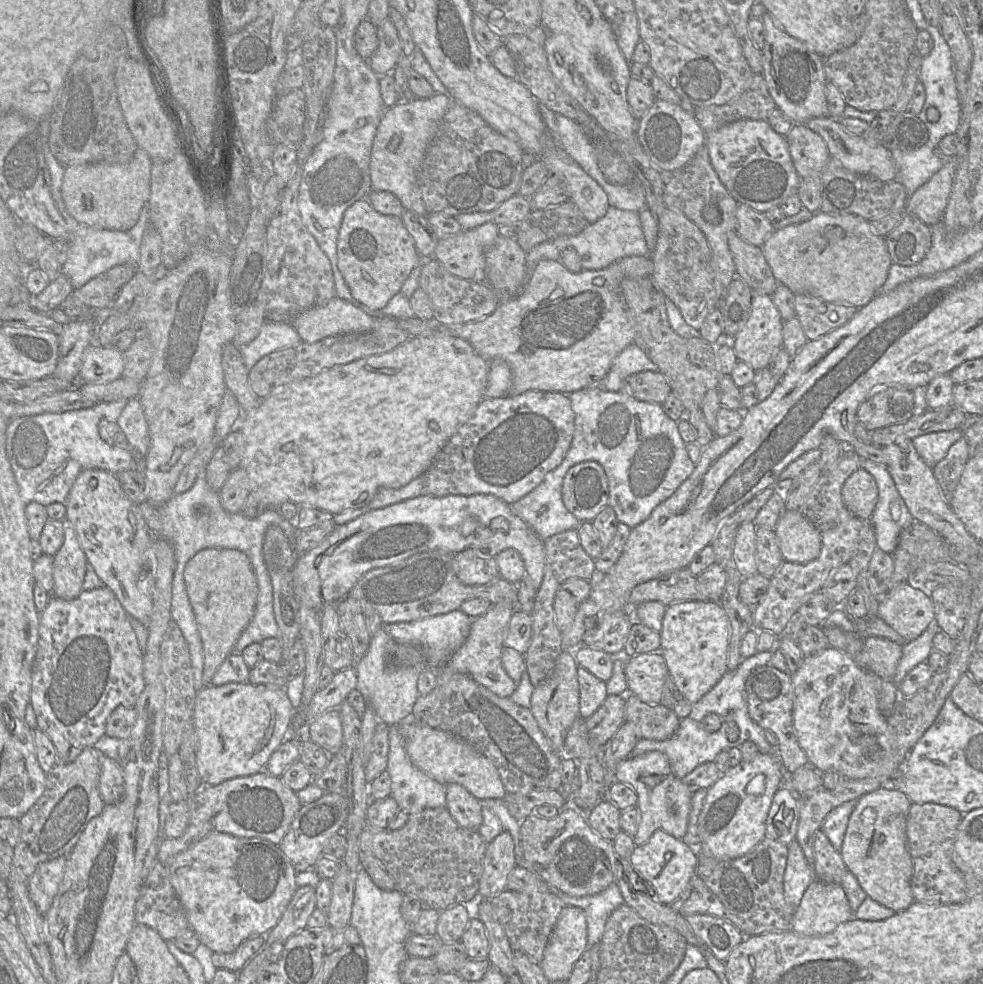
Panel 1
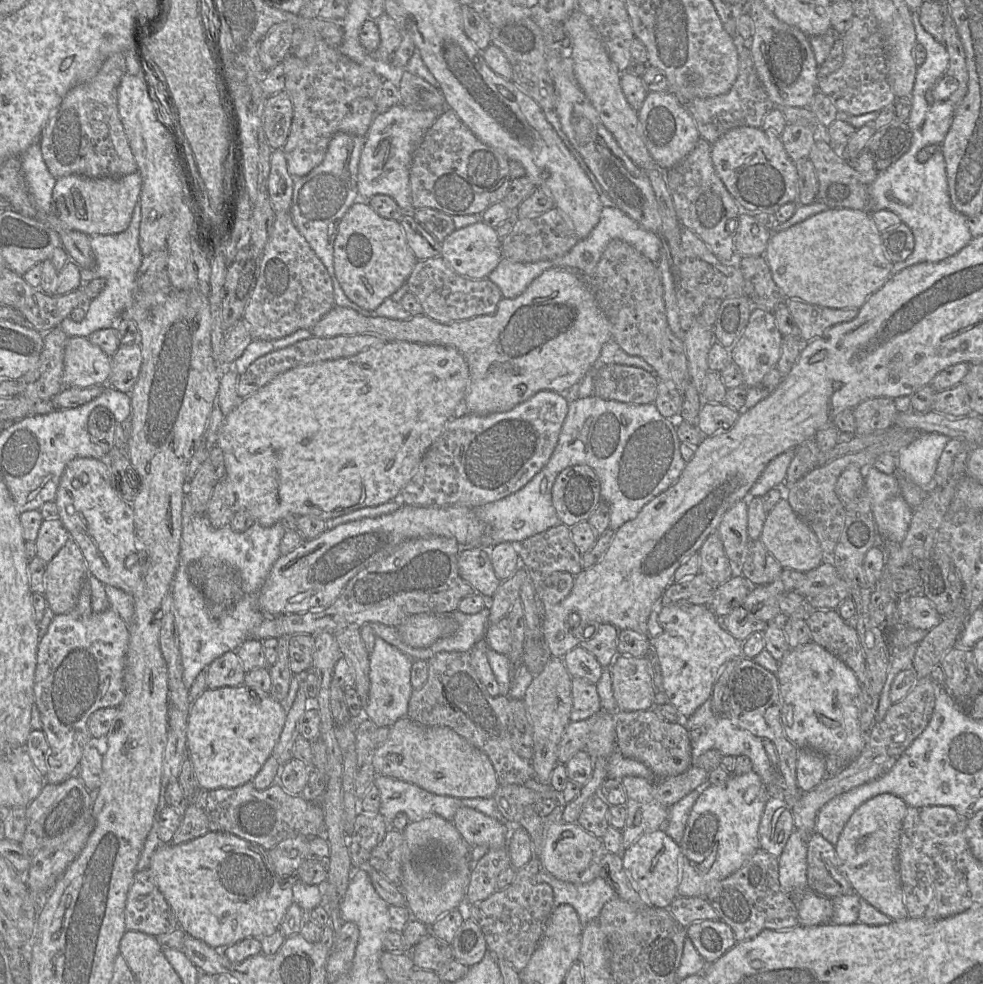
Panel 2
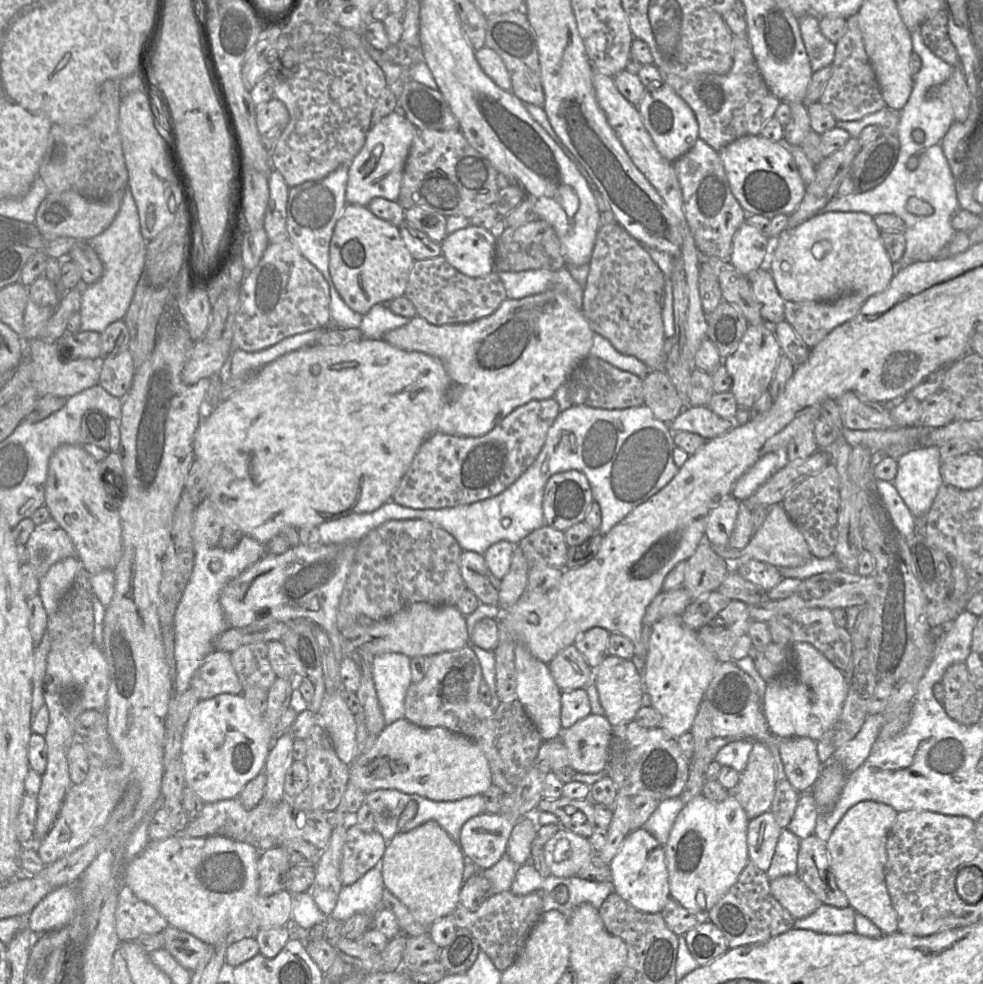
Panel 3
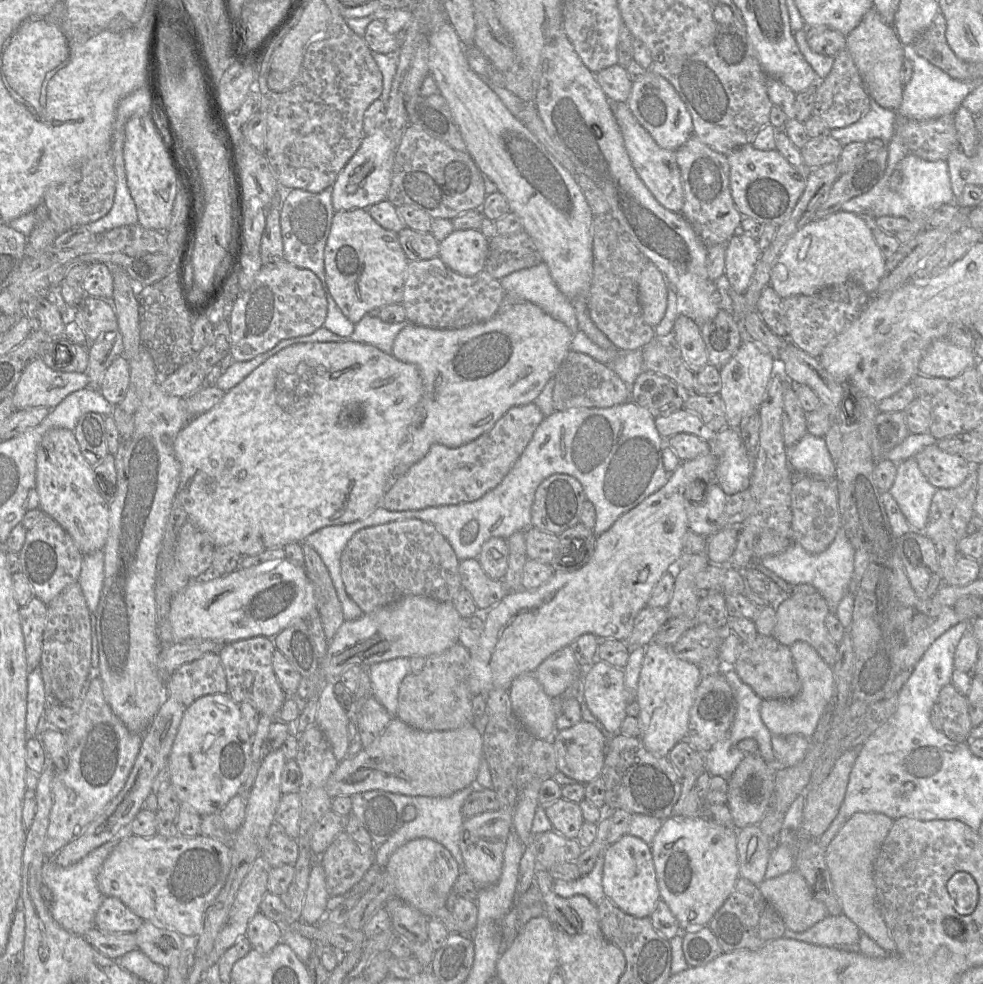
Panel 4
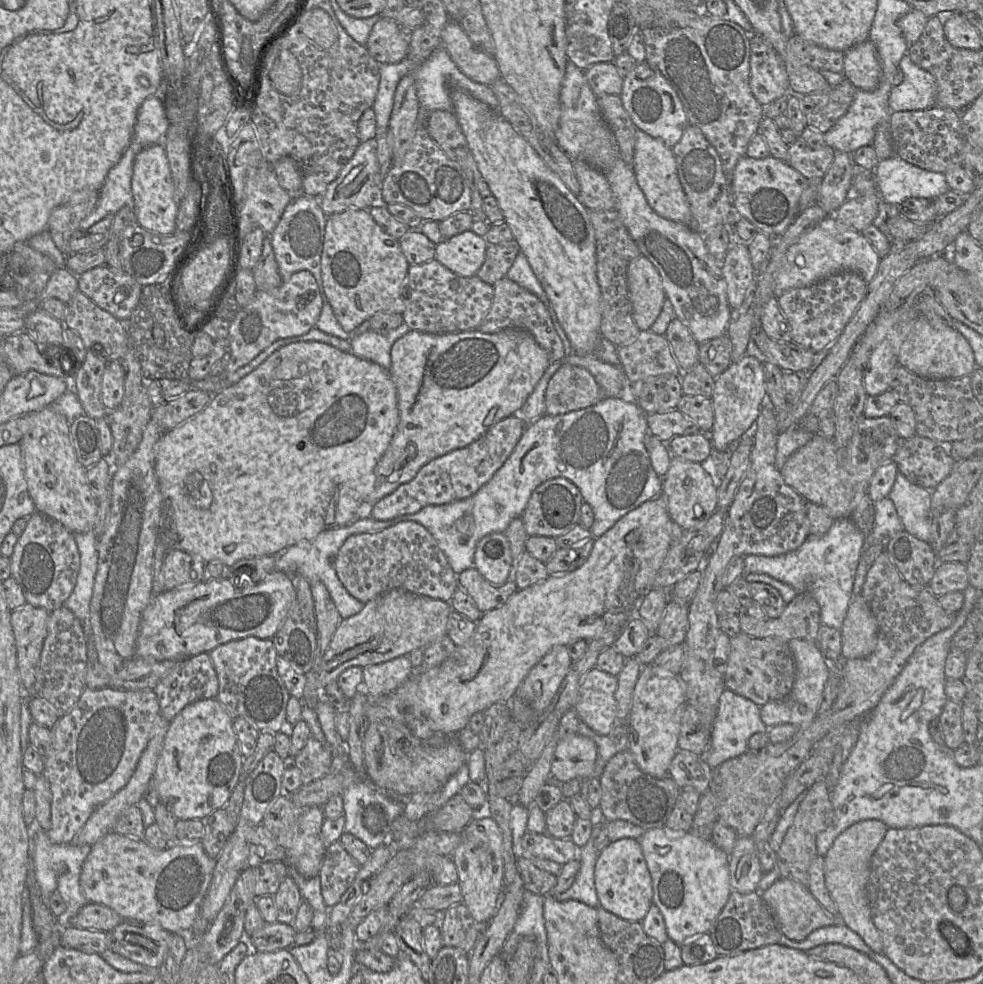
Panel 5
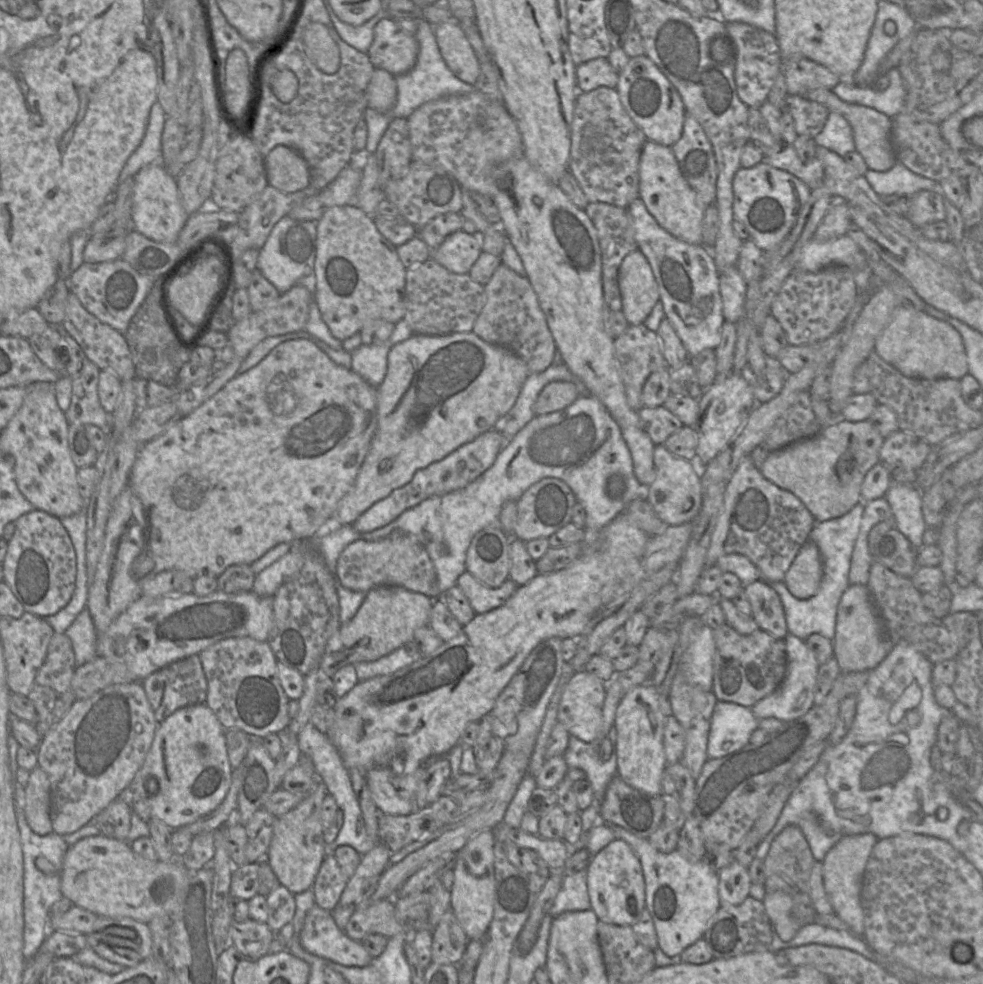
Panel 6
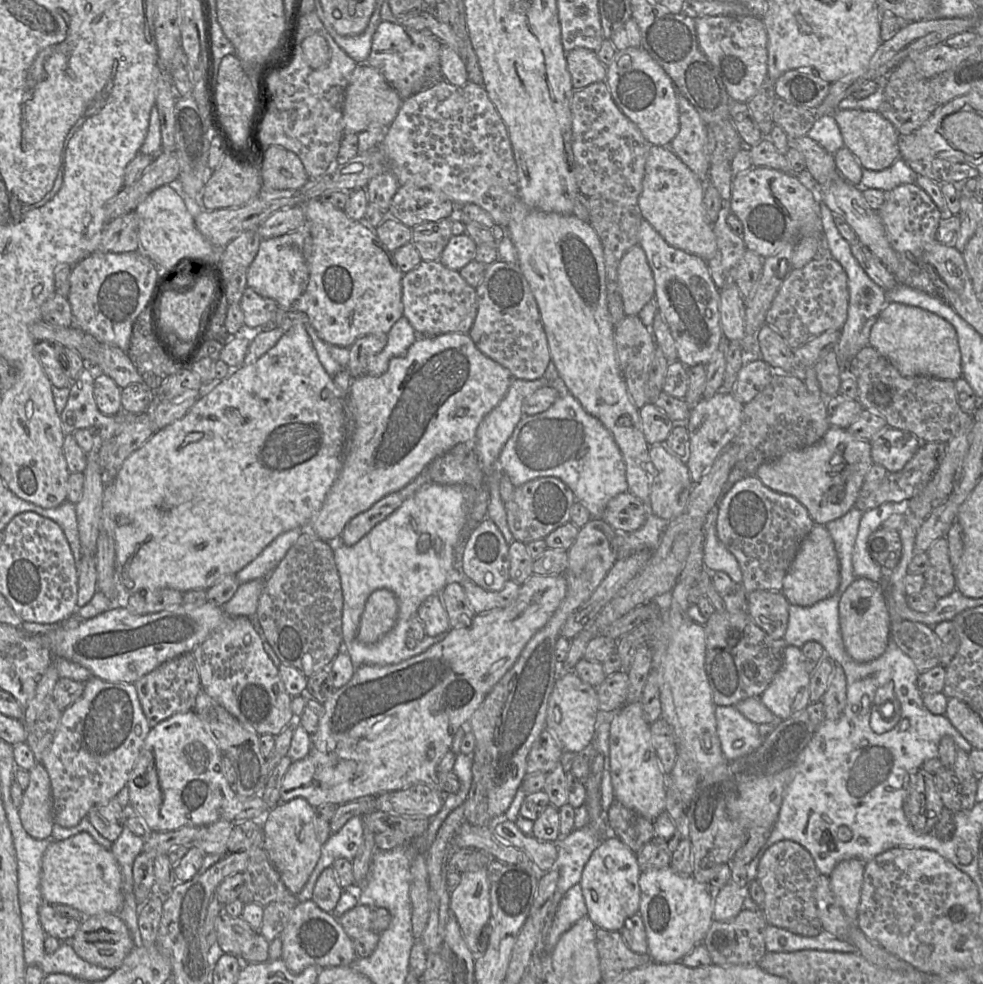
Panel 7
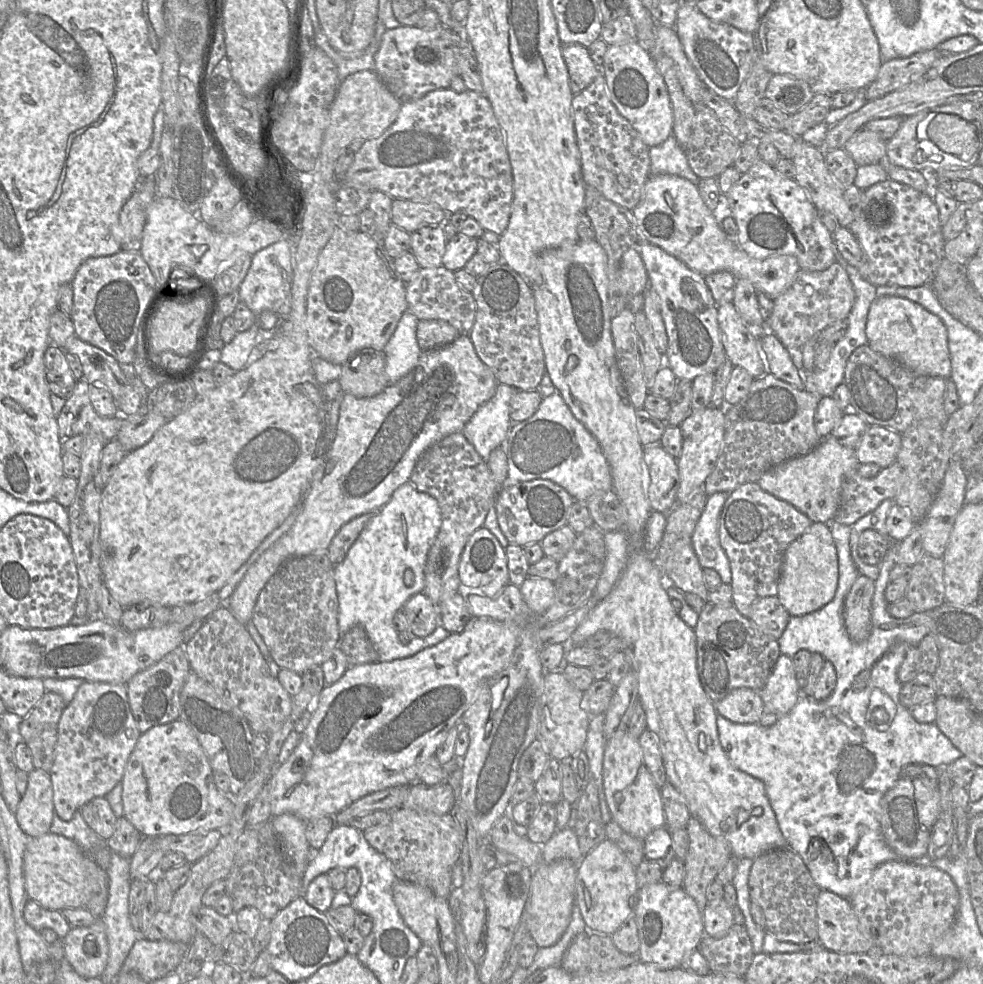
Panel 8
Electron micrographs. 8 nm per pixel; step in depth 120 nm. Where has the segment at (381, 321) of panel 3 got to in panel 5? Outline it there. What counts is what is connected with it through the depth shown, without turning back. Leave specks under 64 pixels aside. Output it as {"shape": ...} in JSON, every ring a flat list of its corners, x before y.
{"shape":[[405,322,386,334,368,330,351,338,351,353,360,359,374,362,389,371,393,344,409,331,410,328]]}

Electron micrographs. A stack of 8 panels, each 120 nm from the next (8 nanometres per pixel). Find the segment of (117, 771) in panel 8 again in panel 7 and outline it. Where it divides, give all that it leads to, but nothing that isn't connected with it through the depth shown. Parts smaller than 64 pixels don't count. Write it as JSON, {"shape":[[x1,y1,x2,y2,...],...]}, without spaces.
{"shape":[[94,676,85,682,82,695,62,712,53,741,40,761,50,777,54,823,65,828,74,827,87,816,92,806,115,798,127,786,150,729,134,683,108,682]]}

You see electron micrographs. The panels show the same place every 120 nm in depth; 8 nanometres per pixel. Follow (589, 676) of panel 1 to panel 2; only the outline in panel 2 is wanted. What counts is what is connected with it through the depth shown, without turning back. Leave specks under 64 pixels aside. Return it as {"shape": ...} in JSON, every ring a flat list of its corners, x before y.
{"shape":[[572,678,572,710,570,722,586,720,600,711,600,698,597,692,596,684,593,684,583,678]]}

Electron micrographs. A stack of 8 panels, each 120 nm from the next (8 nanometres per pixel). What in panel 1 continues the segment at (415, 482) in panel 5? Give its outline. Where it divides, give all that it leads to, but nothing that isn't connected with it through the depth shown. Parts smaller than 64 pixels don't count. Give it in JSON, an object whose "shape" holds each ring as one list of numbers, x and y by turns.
{"shape":[[527,391,517,396,485,398,423,473,423,495,491,494,511,505,534,490,547,473,562,463,573,440,574,423,575,414,569,395,563,393]]}

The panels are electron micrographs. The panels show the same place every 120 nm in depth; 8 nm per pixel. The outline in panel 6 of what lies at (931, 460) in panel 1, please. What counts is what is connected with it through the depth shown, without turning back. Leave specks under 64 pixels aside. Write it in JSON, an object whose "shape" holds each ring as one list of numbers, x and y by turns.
{"shape":[[893,481,885,494,893,515,895,527,919,550,928,528,922,512,922,492,912,484]]}

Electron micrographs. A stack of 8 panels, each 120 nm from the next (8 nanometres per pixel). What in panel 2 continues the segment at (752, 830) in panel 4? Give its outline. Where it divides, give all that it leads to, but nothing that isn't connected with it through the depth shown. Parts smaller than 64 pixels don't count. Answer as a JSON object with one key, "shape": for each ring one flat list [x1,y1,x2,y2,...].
{"shape":[[771,795,759,823,759,847,779,857,793,830,792,810,782,798]]}

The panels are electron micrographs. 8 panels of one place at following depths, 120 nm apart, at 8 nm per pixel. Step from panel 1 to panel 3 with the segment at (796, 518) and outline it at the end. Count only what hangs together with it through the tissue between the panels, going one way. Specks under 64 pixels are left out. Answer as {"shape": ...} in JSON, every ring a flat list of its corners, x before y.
{"shape":[[781,503,769,507,761,527,753,534,747,546,740,550,740,560,755,559,770,563,777,568,802,566,811,557,812,554,804,536,790,519]]}

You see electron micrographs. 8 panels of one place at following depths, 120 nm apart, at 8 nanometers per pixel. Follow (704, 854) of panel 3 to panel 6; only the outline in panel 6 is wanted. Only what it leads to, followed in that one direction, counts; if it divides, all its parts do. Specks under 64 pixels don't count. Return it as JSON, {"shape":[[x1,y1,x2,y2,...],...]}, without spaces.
{"shape":[[609,825,615,838,628,843,640,860,645,880,646,908,654,922,659,948,667,956,678,958,684,949,704,936,708,921,721,906,718,893,719,874,707,862,706,852,702,860,690,862,677,850,671,853,659,852,651,846,647,838,638,837,621,826]]}

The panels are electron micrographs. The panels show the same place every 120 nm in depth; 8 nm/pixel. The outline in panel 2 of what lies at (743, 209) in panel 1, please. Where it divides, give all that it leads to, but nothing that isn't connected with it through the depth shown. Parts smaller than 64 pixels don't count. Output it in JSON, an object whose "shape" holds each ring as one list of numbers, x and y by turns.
{"shape":[[742,212,737,220,737,230,734,236,735,255,764,255,770,239,770,230,761,225,753,215]]}

